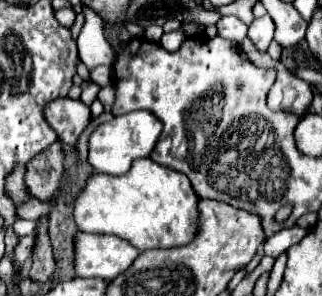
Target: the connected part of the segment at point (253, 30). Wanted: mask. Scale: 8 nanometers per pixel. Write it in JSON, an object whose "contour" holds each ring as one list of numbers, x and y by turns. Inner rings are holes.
{"contour":[[263,16,263,18,253,20,253,24,249,26,249,38,261,52,267,52,271,40,273,40,273,30,275,30,273,20,269,16]]}

